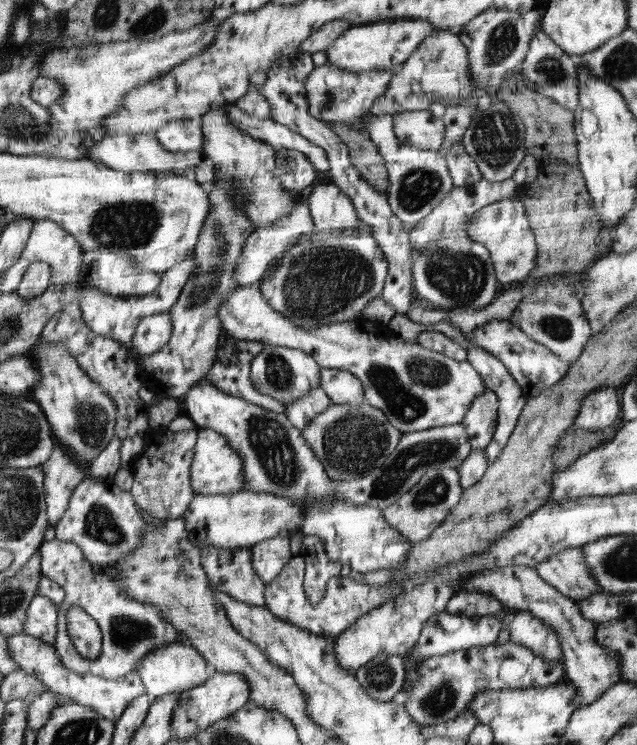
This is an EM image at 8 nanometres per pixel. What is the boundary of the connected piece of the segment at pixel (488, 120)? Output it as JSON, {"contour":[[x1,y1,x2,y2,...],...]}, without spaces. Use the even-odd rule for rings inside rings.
{"contour":[[501,101,485,102,479,105,472,116,471,126,463,134,465,150,479,165,482,177,490,182,508,180,514,174,520,161,527,154,524,147,524,123]]}

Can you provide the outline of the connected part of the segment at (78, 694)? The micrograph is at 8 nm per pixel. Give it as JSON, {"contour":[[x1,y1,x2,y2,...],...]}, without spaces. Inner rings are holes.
{"contour":[[22,632,8,637,8,644,11,659,15,660,18,668,36,676,50,691,58,692,64,698,71,699,76,704,91,707,96,711,96,714,111,721,113,725,120,720,124,710,127,709,132,700,148,692,148,688,144,686,140,675,134,671,114,681,93,674,81,675,68,670,63,665,55,644,34,638,28,633]]}

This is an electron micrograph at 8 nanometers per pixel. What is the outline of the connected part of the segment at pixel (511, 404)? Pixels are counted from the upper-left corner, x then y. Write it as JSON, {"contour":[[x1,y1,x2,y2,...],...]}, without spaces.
{"contour":[[468,339,467,360,475,367,475,370,479,372,480,376,482,376,484,386,487,387,487,390,497,394,499,399,499,422,491,444,485,449,485,455,488,464,490,464,496,460,496,457,507,445,508,439,515,430,520,413,523,412,524,405,527,404,528,396,523,393,523,388,516,383,511,372,507,370,507,366,504,366,504,363,499,358,490,354,484,347,475,345,470,339]]}

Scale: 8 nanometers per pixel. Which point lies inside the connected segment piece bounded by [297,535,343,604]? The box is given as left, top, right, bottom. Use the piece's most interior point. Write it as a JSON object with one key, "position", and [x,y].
{"position":[320,568]}

